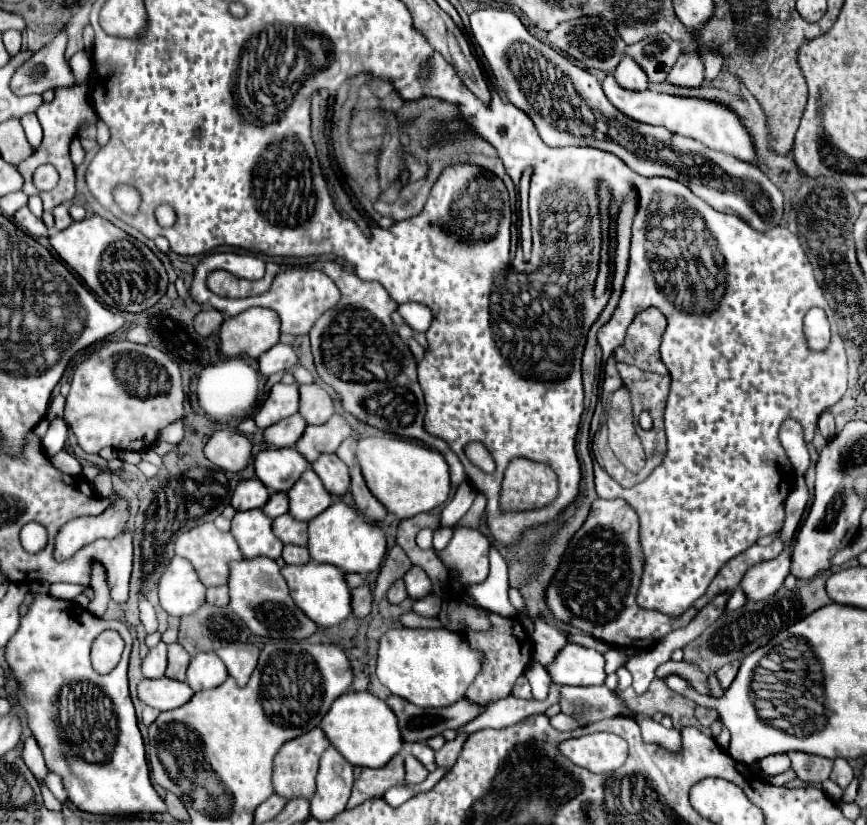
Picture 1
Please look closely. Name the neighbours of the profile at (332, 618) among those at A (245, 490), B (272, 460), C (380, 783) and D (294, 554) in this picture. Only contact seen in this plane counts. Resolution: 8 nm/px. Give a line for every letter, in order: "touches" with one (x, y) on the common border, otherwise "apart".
A: apart
B: apart
C: apart
D: touches (298, 564)

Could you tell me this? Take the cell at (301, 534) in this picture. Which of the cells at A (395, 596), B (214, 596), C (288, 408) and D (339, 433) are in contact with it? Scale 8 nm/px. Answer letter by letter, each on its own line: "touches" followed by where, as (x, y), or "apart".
A: apart
B: apart
C: apart
D: apart

